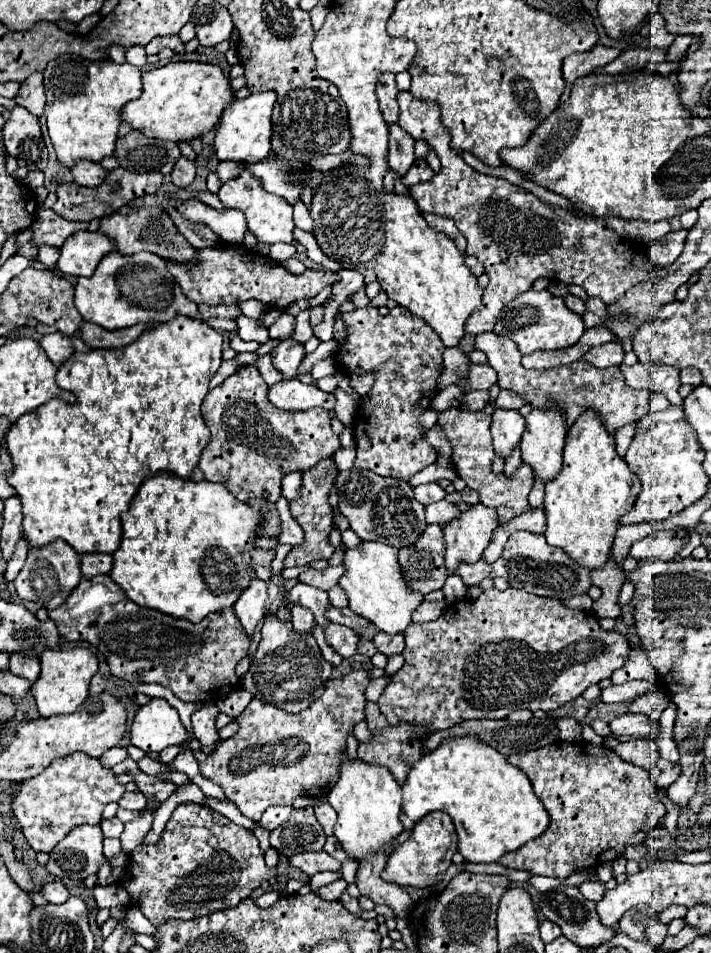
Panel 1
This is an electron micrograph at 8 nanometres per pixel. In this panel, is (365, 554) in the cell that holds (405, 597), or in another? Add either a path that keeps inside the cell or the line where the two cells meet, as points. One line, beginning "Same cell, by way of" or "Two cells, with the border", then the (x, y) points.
Same cell, by way of (381, 574)

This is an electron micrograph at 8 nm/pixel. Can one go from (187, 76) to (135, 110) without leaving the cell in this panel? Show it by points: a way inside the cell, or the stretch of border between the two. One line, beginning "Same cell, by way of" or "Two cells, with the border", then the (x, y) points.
Same cell, by way of (168, 111)

